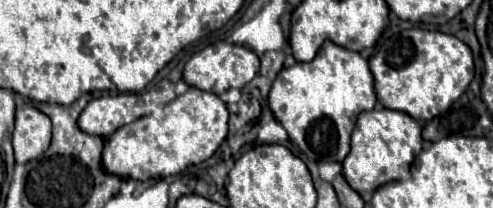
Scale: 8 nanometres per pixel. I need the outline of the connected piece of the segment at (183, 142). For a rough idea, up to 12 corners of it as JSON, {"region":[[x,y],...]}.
{"region":[[189,87],[111,133],[101,167],[179,175],[227,137],[227,105]]}

